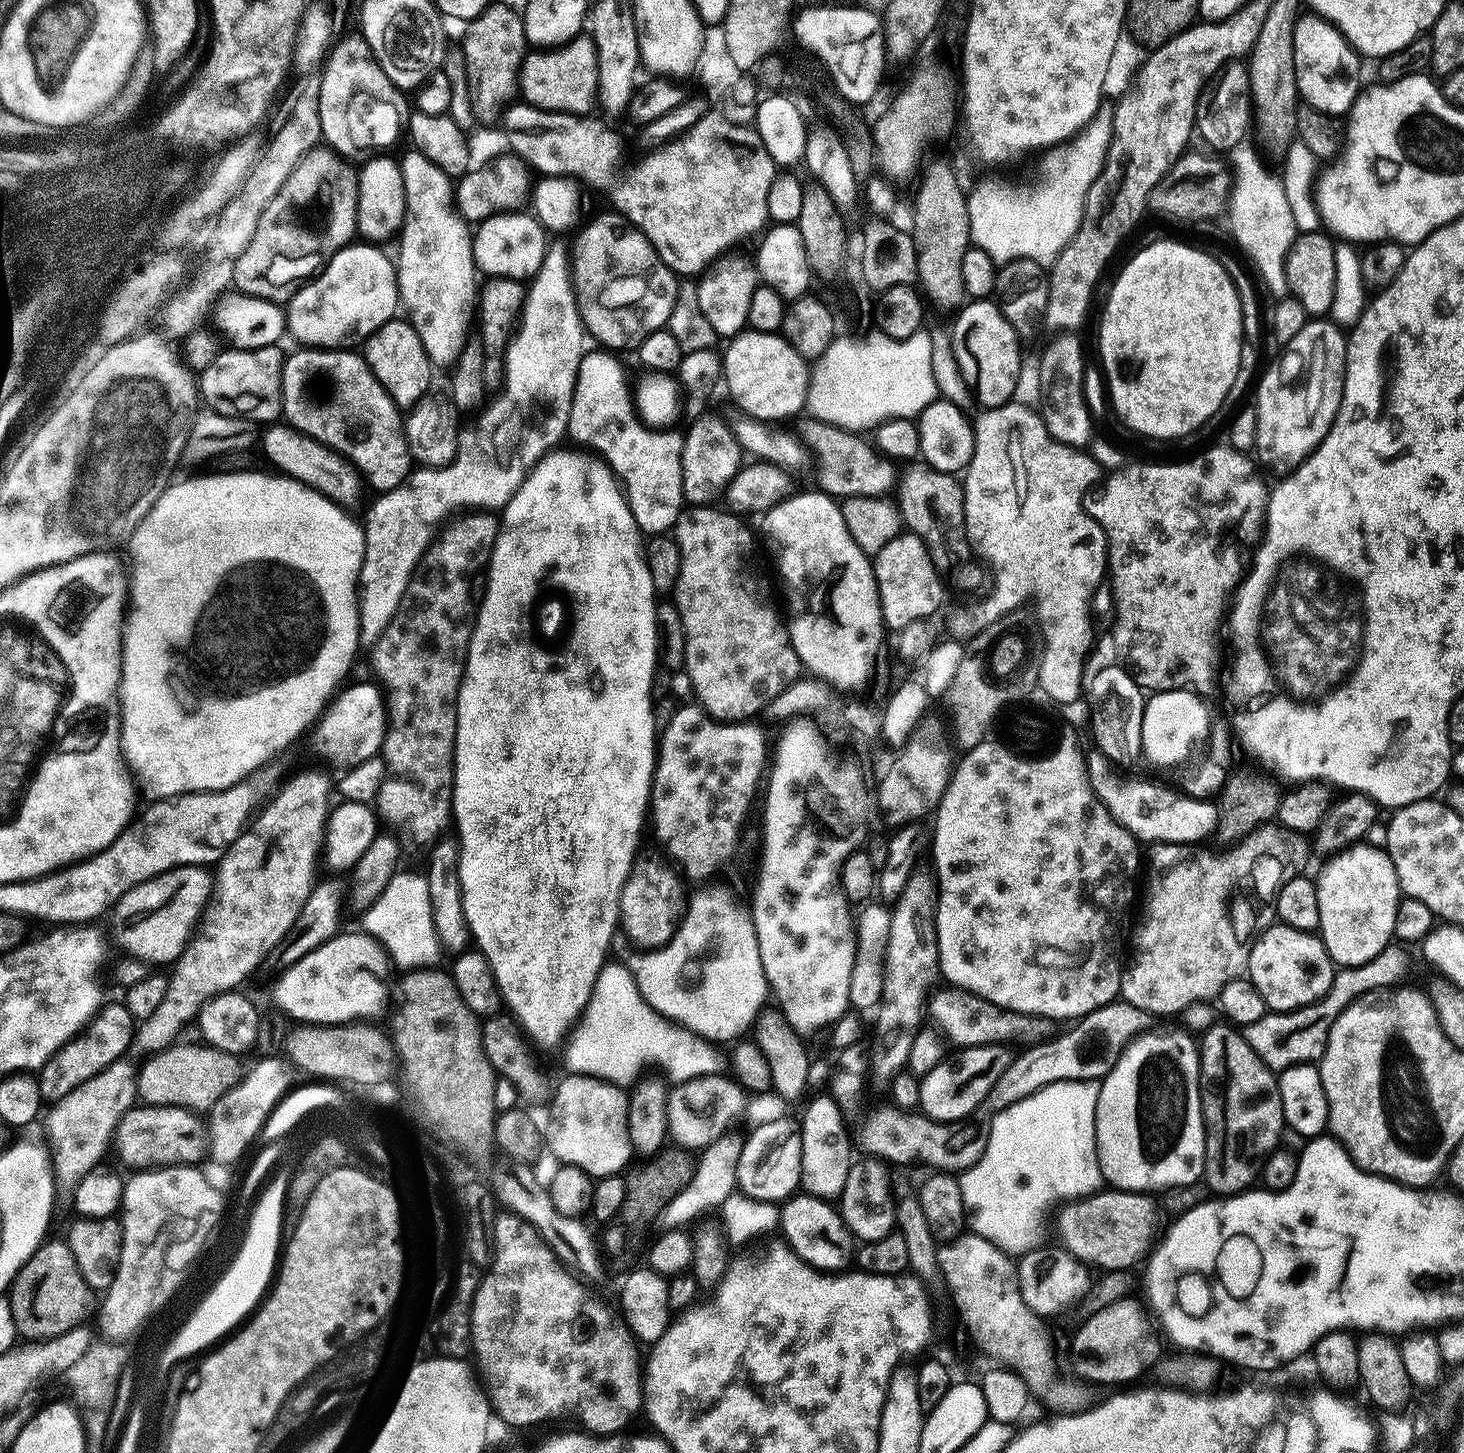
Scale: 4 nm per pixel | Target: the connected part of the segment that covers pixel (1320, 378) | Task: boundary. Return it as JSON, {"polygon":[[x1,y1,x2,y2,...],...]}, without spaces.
{"polygon":[[1312,318,1291,342,1283,345,1281,352,1284,353,1265,370,1264,377,1262,372,1260,385,1259,380,1255,385,1258,434,1254,456,1270,471,1287,474,1311,456,1332,428,1344,397,1348,342,1341,325,1328,318]]}

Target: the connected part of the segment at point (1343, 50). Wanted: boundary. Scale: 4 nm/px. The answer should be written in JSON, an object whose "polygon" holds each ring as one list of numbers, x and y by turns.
{"polygon":[[1315,14,1307,15,1301,15,1294,26,1294,70,1299,99,1326,116,1343,117,1352,111,1352,103,1362,91,1361,57,1329,20]]}

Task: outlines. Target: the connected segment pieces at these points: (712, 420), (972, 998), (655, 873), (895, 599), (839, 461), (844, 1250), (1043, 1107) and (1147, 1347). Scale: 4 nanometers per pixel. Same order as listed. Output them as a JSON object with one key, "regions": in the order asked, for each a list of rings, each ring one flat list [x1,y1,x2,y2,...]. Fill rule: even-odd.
{"regions":[[[720,414,697,416,690,424,684,432,682,446,682,490,689,505,708,506,727,493,728,483,742,467,742,451,730,426]],[[944,986,944,989,933,991,930,996,930,1016,934,1021,935,1027,940,1029,949,1041,952,1040,956,1046,960,1048,977,1048,983,1044,1003,1044,1005,1046,1013,1046,1012,1044,1020,1044,1016,1046,1027,1046,1029,1044,1042,1044,1049,1039,1054,1032,1053,1021,1046,1016,1031,1016,1025,1012,1015,1012,1014,1010,1006,1010,994,1006,994,1002,986,1002,986,998,976,996,972,992,967,992,961,988,953,988]],[[637,859,632,872,622,886,620,895,619,927,640,950,660,948,678,930,686,911,686,892,681,873,675,867,663,864,660,860],[681,880,681,881,680,881],[684,883,684,884,683,884]],[[911,534,894,537,874,556,876,585,884,623,889,629,899,630,912,622,927,621,940,608,944,600,946,585,936,572,934,562,928,553,924,540]],[[804,418,799,421,799,439,816,459,816,476,820,479,819,487,833,498,850,496,884,496,895,489,898,484,898,468,891,459,878,451,871,443,864,441,863,435,847,432,825,420]],[[796,1194,784,1200,780,1209,779,1227,784,1230,783,1239,788,1247,793,1248,812,1268,829,1274,840,1274,849,1267,847,1264,851,1260,853,1263,853,1234,840,1217,839,1211,827,1200,819,1200,807,1194]],[[1067,1080,1057,1084,1048,1084,1042,1090,1030,1094,1018,1102,1014,1102,1010,1107,1002,1110,992,1119,990,1138,986,1142,986,1150,982,1154,982,1158,974,1166,970,1166,964,1172,959,1173,958,1176,960,1189,962,1190,962,1202,965,1209,970,1213,970,1228,975,1235,986,1238,994,1246,998,1246,1004,1252,1019,1258,1025,1252,1033,1252,1033,1250,1045,1243,1044,1235,1050,1232,1050,1216,1048,1220,1048,1211,1052,1207,1055,1209,1065,1202,1090,1196,1101,1187,1100,1163,1096,1153,1096,1103,1098,1102,1099,1093,1100,1085,1095,1080]],[[1136,1298,1119,1300,1114,1306,1106,1306,1083,1317,1084,1325,1072,1336,1072,1364,1076,1367,1077,1377,1093,1380,1096,1384,1128,1386,1131,1380,1138,1379,1161,1359,1161,1333,1149,1309,1141,1304]]]}

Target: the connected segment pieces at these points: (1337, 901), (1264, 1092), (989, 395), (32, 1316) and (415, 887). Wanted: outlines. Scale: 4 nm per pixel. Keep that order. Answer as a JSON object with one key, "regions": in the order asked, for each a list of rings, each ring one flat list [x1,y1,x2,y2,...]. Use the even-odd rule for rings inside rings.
{"regions":[[[1368,843,1353,844,1351,848,1329,855,1320,876,1315,877,1320,919,1318,935,1333,965,1342,968,1370,962,1374,954,1394,940,1394,914,1402,899,1398,874,1387,851]],[[1213,1023,1212,1027,1208,1028,1199,1037,1198,1047,1200,1050,1200,1105,1202,1106,1202,1114,1204,1115,1204,1174,1202,1180,1206,1185,1207,1191,1215,1194,1217,1197,1238,1196,1242,1192,1249,1191,1257,1183,1258,1173,1264,1157,1279,1145,1276,1143,1280,1140,1280,1131,1285,1131,1286,1125,1284,1115,1282,1114,1280,1081,1277,1073,1273,1069,1268,1068,1266,1062,1262,1062,1262,1058,1258,1058,1258,1054,1254,1054,1250,1042,1246,1042,1243,1031,1237,1030,1231,1023]],[[972,300,955,313,956,325,951,325,954,358,966,386,972,391,975,403,981,409,997,408,1009,403,1020,384,1020,347,1022,341,1006,322,999,303]],[[63,1239,41,1244,39,1250,22,1266,22,1270,12,1281,10,1310,14,1314,14,1326,25,1341,39,1342,66,1334,85,1323,88,1311,93,1311,93,1289,82,1278,74,1264,74,1254],[36,1264,44,1264,44,1277,36,1284]],[[397,871,389,885,368,909,362,912,363,931,388,951,389,961,400,970,415,970,439,965,442,957,440,940,434,930,434,914,430,906,427,875]]]}

